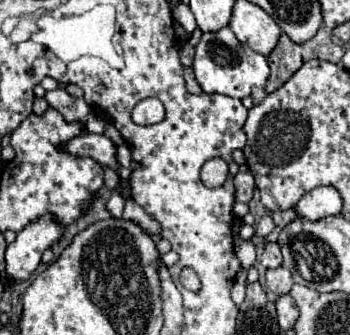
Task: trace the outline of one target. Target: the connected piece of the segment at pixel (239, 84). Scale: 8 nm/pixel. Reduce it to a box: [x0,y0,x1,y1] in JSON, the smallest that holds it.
[194,27,270,99]

